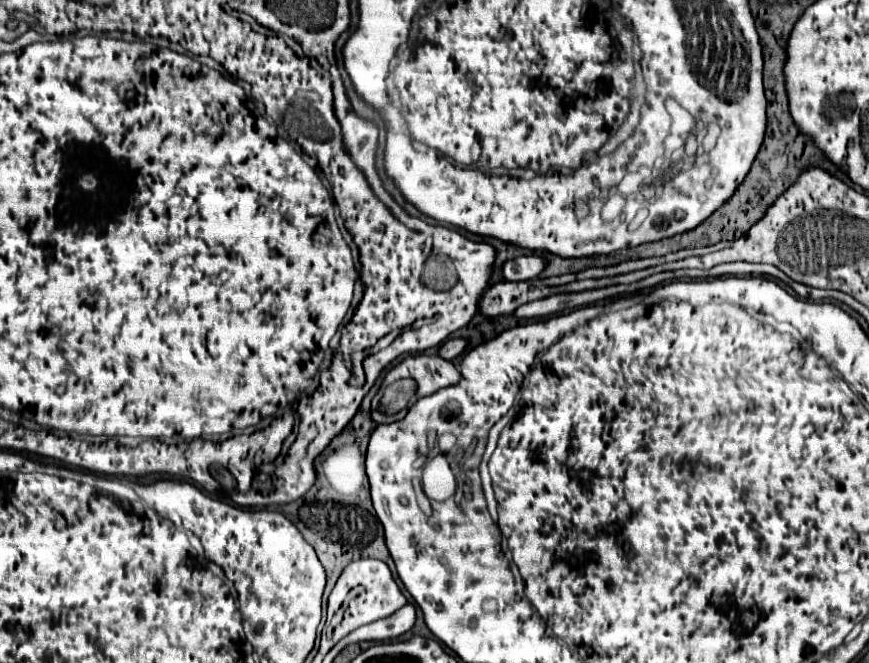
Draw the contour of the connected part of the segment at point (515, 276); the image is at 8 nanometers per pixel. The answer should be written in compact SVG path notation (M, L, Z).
M520 256L504 262L502 278L506 282L522 282L532 280L544 270L544 260L540 256Z

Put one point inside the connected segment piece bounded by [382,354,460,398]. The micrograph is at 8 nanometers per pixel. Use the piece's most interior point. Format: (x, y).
(430, 373)

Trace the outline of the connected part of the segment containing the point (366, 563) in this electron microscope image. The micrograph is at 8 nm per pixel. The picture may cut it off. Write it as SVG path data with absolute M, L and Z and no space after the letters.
M362 558L362 560L356 560L356 562L350 562L344 572L340 574L336 586L334 586L334 594L332 594L332 600L336 598L344 598L344 614L342 614L342 624L338 628L342 628L342 634L350 634L352 630L364 626L364 624L370 624L374 620L380 620L380 618L386 618L390 614L394 614L398 608L402 608L406 604L406 598L404 594L400 592L398 584L394 582L392 578L392 572L390 568L382 562L382 560L368 560L368 558Z

